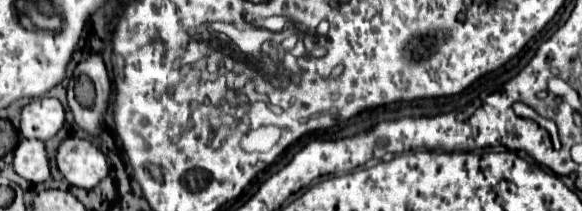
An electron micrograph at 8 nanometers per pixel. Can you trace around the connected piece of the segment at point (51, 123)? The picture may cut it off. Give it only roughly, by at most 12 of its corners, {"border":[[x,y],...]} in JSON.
{"border":[[42,97],[22,109],[26,139],[52,139],[64,125],[64,105]]}

